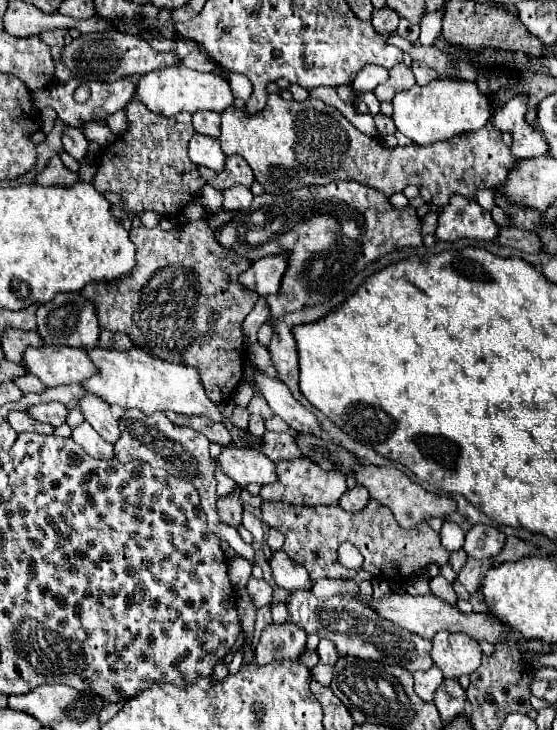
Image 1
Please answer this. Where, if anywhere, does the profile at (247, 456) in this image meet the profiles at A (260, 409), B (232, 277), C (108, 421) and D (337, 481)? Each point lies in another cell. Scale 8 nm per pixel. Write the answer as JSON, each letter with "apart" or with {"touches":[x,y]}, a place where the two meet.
{"A":"apart","B":"apart","C":"apart","D":{"touches":[276,476]}}

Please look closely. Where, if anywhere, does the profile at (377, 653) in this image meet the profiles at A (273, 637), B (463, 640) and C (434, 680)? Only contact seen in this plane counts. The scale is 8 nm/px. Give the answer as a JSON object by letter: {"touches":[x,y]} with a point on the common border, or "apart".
{"A":{"touches":[299,625]},"B":{"touches":[430,654]},"C":{"touches":[423,669]}}

